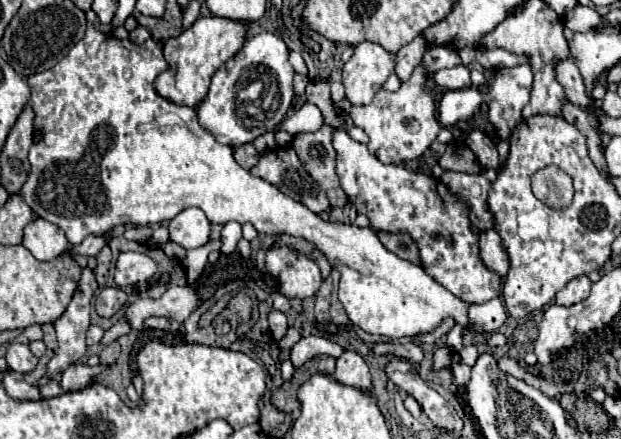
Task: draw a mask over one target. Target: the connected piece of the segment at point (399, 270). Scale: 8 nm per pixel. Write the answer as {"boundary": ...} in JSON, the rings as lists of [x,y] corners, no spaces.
{"boundary":[[[88,25],[84,39],[76,43],[76,47],[72,47],[62,61],[48,71],[26,77],[32,89],[30,105],[36,115],[34,127],[42,137],[30,149],[32,169],[22,187],[22,197],[38,217],[44,217],[46,221],[64,229],[68,241],[78,245],[84,237],[102,235],[116,225],[156,225],[174,219],[182,209],[198,207],[214,225],[238,221],[240,225],[252,223],[258,233],[266,235],[288,233],[304,237],[326,255],[334,269],[340,271],[338,299],[348,319],[366,333],[390,339],[416,337],[432,333],[444,319],[450,317],[458,325],[468,327],[470,303],[436,283],[420,265],[390,253],[368,227],[324,221],[300,201],[294,201],[278,191],[272,183],[242,169],[234,161],[232,149],[218,143],[200,127],[194,109],[174,105],[154,91],[154,79],[166,69],[168,63],[154,39],[144,41],[138,47],[128,39],[120,41],[114,35],[100,33]]]}

